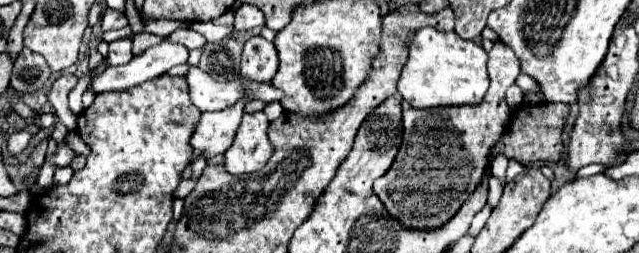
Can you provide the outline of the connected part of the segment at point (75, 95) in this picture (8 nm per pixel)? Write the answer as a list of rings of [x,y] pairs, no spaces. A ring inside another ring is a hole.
[[[86,72],[78,81],[76,87],[68,95],[68,104],[70,109],[79,115],[83,112],[82,94],[91,81],[92,72]]]

